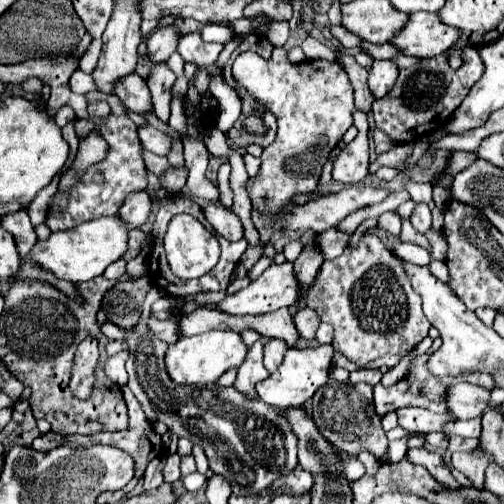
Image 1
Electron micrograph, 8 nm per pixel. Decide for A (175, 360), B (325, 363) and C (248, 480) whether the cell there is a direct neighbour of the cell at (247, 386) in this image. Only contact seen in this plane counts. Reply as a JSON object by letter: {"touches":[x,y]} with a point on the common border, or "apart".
{"A":{"touches":[244,358]},"B":{"touches":[259,381]},"C":{"touches":[244,393]}}

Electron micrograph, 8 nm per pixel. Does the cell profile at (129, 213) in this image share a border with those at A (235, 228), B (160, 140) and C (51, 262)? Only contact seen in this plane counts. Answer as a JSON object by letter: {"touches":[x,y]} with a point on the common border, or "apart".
{"A":"apart","B":"apart","C":{"touches":[122,222]}}

